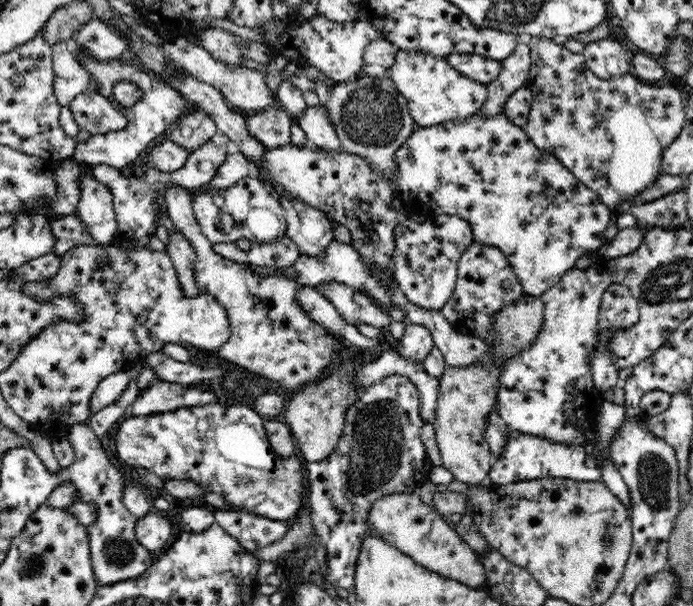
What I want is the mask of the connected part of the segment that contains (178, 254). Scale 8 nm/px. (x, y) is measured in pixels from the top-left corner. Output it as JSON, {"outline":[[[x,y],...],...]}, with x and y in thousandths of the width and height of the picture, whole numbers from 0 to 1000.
{"outline":[[[257,383],[257,386],[245,389],[245,403],[242,403],[240,416],[251,432],[251,442],[257,446],[257,465],[263,472],[263,482],[274,492],[289,488],[291,482],[289,482],[286,465],[280,459],[280,439],[283,439],[286,422],[283,422],[280,409],[274,406],[274,399]]]}

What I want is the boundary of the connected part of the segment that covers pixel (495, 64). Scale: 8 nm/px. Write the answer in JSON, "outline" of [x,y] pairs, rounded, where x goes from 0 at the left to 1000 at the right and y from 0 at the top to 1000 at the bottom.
{"outline":[[[649,89],[644,92],[644,99],[649,102],[649,109],[667,122],[672,122],[675,129],[696,135],[701,142],[707,142],[724,119],[727,119],[727,102],[710,99],[704,92],[690,92],[690,89]]]}

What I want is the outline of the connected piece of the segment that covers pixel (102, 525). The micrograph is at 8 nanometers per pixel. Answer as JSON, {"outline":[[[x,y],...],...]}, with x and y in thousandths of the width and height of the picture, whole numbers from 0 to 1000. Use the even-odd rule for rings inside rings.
{"outline":[[[107,700],[101,706],[101,716],[95,719],[95,729],[104,733],[110,746],[110,762],[101,776],[92,776],[87,785],[101,789],[113,799],[115,822],[110,822],[107,828],[133,825],[144,835],[144,855],[136,868],[130,868],[130,917],[139,957],[156,967],[208,947],[208,941],[219,934],[225,914],[202,901],[196,891],[199,851],[193,851],[176,828],[176,805],[179,805],[176,782],[159,766],[153,746],[144,736],[144,723],[136,716],[130,700]]]}

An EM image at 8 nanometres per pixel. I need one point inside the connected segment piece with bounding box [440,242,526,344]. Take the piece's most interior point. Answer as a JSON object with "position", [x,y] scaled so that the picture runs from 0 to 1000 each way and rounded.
{"position":[701,469]}

